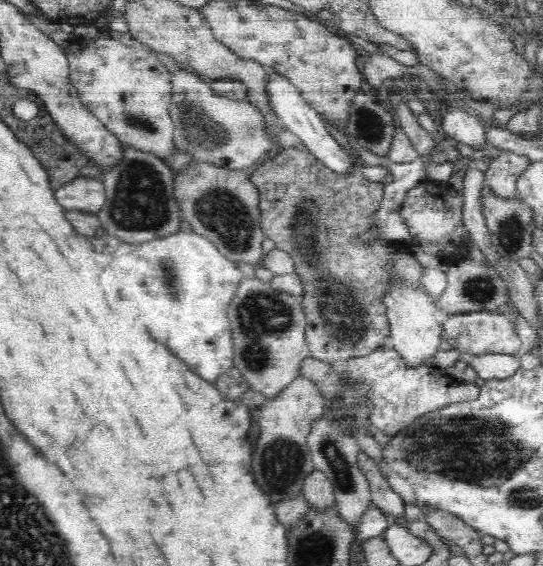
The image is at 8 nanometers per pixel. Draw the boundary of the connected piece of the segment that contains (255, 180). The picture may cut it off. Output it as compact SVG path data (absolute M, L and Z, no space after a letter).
M289 148L280 152L279 156L269 157L255 166L254 172L250 175L251 182L255 185L260 198L260 225L265 236L274 240L277 249L285 251L293 259L294 273L300 278L303 290L301 306L303 307L306 318L306 337L309 348L310 357L315 358L323 363L334 364L338 362L338 366L353 359L354 357L368 356L373 353L379 346L389 345L390 324L386 315L386 306L383 300L385 296L385 288L389 285L391 277L396 277L396 280L404 280L404 284L421 285L421 276L425 272L425 267L417 261L417 258L408 249L408 245L391 241L389 239L373 239L367 243L357 243L355 236L365 234L373 228L375 219L373 214L379 210L381 200L384 196L384 182L372 182L365 178L359 168L353 169L345 174L339 174L325 166L317 157L310 154L306 148Z

